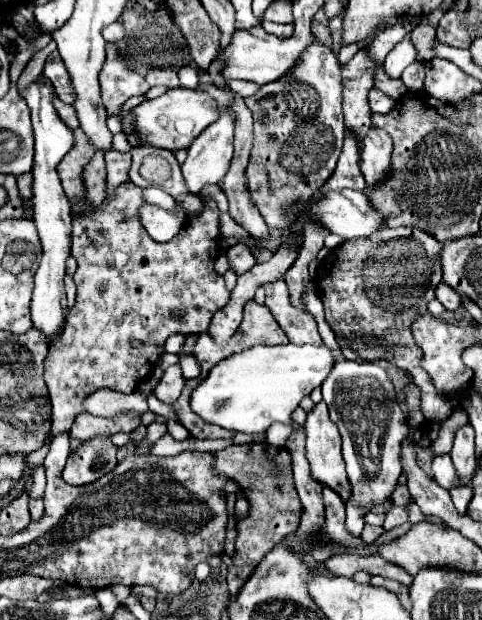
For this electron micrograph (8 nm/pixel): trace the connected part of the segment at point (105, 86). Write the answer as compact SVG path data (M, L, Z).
M107 43L107 61L99 75L101 81L101 99L109 115L121 113L121 105L133 97L143 95L149 91L147 81L131 71L127 65L121 63L117 55L117 47L113 43Z

